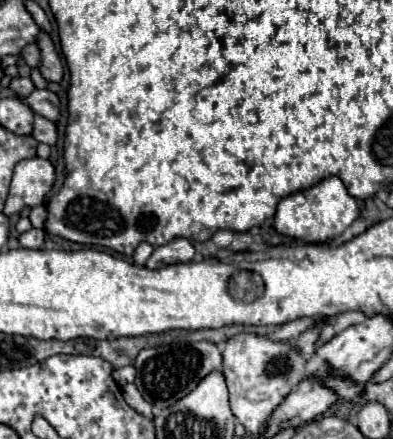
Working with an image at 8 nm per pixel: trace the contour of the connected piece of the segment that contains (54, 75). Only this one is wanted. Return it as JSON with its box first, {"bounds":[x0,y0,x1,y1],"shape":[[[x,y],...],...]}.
{"bounds":[38,32,64,82],"shape":[[[40,32],[40,38],[38,38],[38,46],[42,50],[42,66],[40,66],[40,74],[50,80],[50,82],[60,82],[62,76],[64,76],[64,68],[62,68],[62,62],[60,62],[60,56],[52,44],[52,40]]]}

